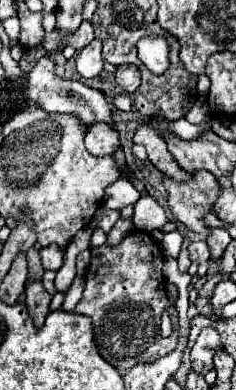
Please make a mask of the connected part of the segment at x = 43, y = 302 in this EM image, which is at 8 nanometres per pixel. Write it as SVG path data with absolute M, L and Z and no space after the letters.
M30 280L30 282L26 284L24 302L26 302L28 314L30 314L30 318L34 320L34 326L36 326L36 328L42 328L44 318L46 318L46 314L50 312L50 310L48 310L50 300L52 300L52 296L44 290L42 282L38 282L38 280Z

